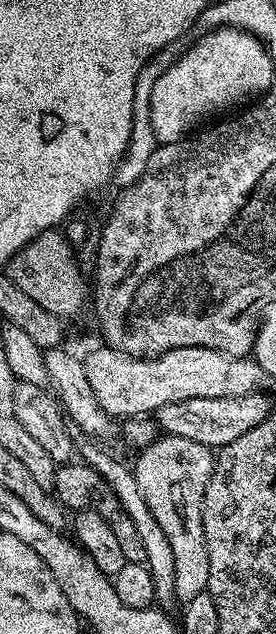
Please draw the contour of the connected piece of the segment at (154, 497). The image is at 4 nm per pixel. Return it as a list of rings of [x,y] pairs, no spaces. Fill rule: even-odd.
[[[170,435],[160,436],[147,446],[133,461],[137,487],[145,499],[145,507],[153,511],[153,519],[165,531],[169,548],[173,551],[173,587],[175,596],[186,603],[196,595],[207,592],[209,583],[209,551],[205,543],[203,526],[203,500],[205,487],[215,470],[216,454],[212,446],[193,443],[193,439],[181,439]]]

